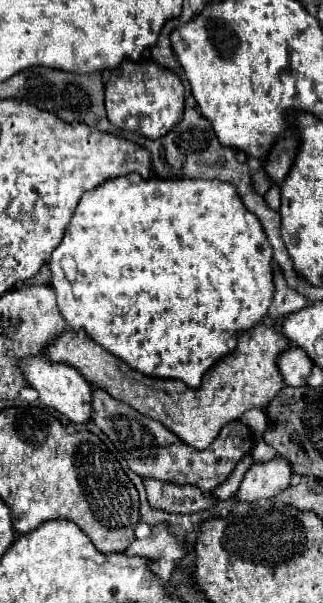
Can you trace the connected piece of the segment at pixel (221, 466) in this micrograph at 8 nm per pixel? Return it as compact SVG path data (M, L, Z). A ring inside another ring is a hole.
M92 386L92 422L122 450L132 472L142 478L158 478L160 482L174 482L174 484L192 484L198 486L202 492L210 492L220 486L230 472L236 468L238 460L252 450L254 436L242 422L226 424L218 438L206 448L196 450L184 444L178 436L166 430L160 422L150 420L148 416L140 414L132 406L112 398L106 390Z

